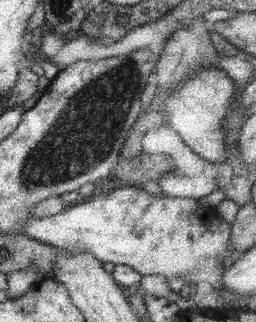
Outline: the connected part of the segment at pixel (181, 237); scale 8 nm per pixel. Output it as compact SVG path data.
M114 186L114 192L94 197L90 202L72 204L61 214L42 219L31 218L24 227L24 235L38 243L64 250L88 250L100 262L130 266L144 274L162 274L164 278L182 278L186 283L197 285L208 282L212 288L222 288L222 270L230 266L232 225L223 222L210 208L210 225L202 220L202 208L195 199L158 198L137 187Z

